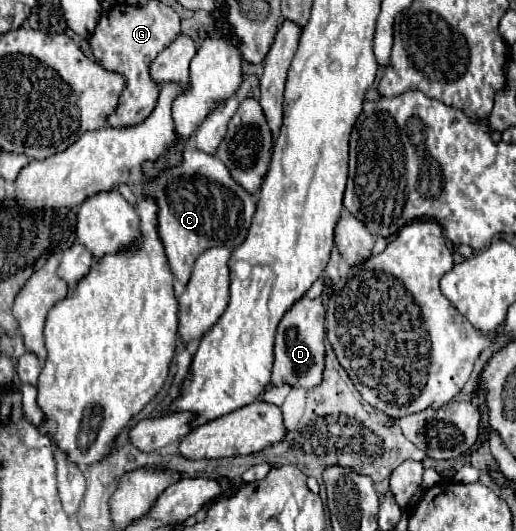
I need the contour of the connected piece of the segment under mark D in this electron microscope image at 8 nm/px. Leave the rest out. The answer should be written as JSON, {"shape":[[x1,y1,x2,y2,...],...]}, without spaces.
{"shape":[[302,296,280,320,274,342,274,370,270,384,290,384,292,388,314,388,322,382,324,356,326,356,326,330,324,330,324,304,322,298]]}

